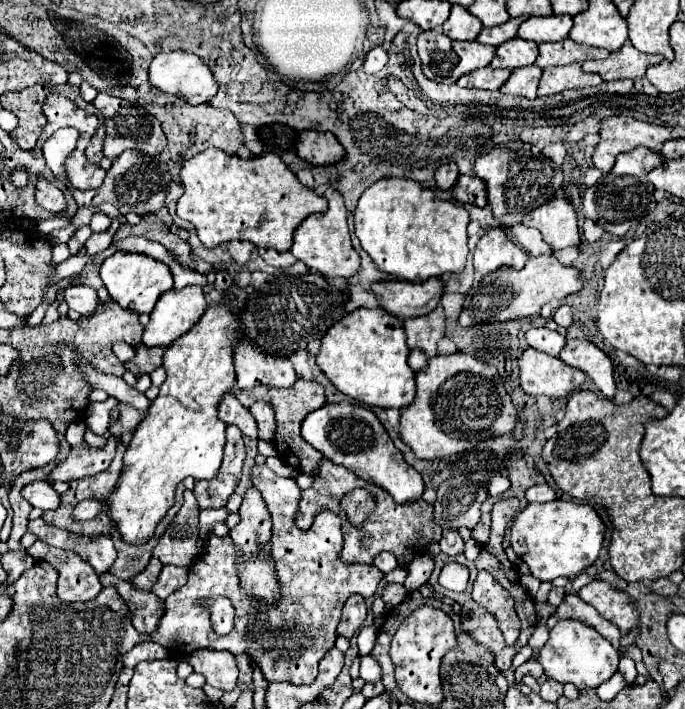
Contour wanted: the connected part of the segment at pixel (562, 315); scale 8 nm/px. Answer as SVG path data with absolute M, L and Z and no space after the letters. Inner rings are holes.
M560 305L552 319L558 323L558 327L570 327L572 325L572 309L568 305Z

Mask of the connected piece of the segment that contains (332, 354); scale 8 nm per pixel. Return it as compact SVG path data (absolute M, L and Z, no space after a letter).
M382 307L356 309L344 315L322 337L316 363L334 387L354 401L382 409L402 409L408 407L416 395L414 371L406 363L408 353L406 333L398 317L386 313Z

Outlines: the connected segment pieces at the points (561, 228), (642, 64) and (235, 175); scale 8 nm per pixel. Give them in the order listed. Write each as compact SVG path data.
M552 197L552 201L546 201L544 205L540 205L540 209L526 213L522 223L526 227L538 229L552 249L580 245L576 211L566 197Z
M626 41L620 51L610 53L602 61L584 61L582 69L586 73L600 75L604 81L616 81L616 79L642 77L650 65L658 65L662 61L664 61L664 57L640 53L638 49L634 49L634 45L630 41Z
M206 149L184 161L180 169L184 195L178 201L178 217L192 223L204 247L246 239L256 247L290 251L296 227L312 213L326 211L328 203L304 187L276 153L250 159L228 155L220 149Z

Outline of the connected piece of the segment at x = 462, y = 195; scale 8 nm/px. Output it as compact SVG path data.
M460 175L456 185L452 187L452 197L460 203L472 203L478 207L486 205L486 185L480 177Z

